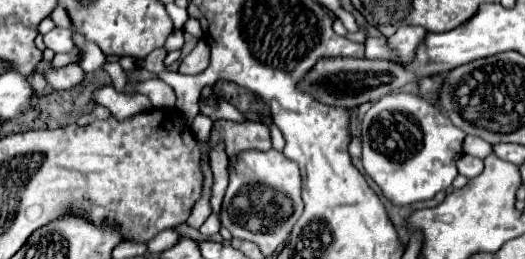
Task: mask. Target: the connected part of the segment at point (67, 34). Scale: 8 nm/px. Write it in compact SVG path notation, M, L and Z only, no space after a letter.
M54 27L50 33L44 35L44 43L48 49L52 49L54 53L68 53L74 49L72 43L72 29L62 29L62 27Z

